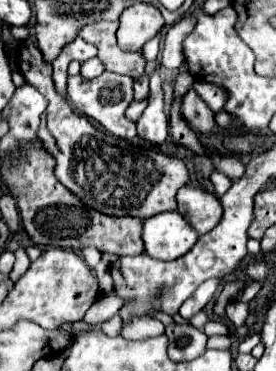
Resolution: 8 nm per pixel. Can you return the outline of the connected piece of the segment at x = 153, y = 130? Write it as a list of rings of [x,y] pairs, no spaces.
[[[157,72],[150,75],[150,103],[138,119],[138,135],[154,145],[162,145],[168,139],[168,117],[164,113],[162,79]]]

